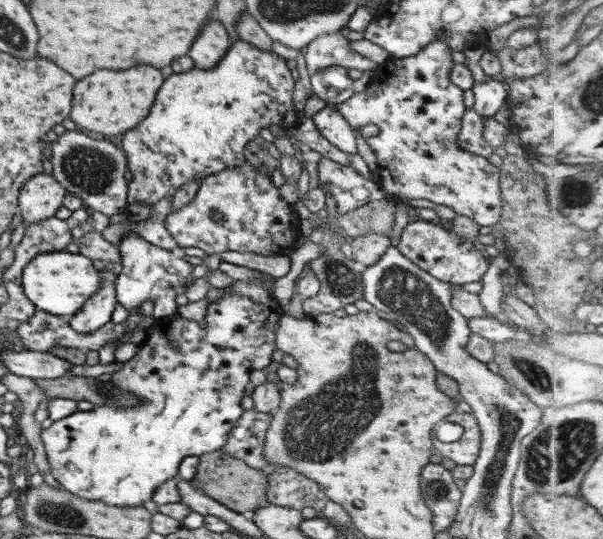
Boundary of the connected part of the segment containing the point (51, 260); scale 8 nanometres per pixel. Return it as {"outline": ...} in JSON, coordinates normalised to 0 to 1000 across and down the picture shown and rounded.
{"outline":[[[111,464],[61,471],[36,499],[36,536],[61,573],[101,588],[118,588],[149,549],[169,534],[166,506],[153,484],[133,469]]]}

